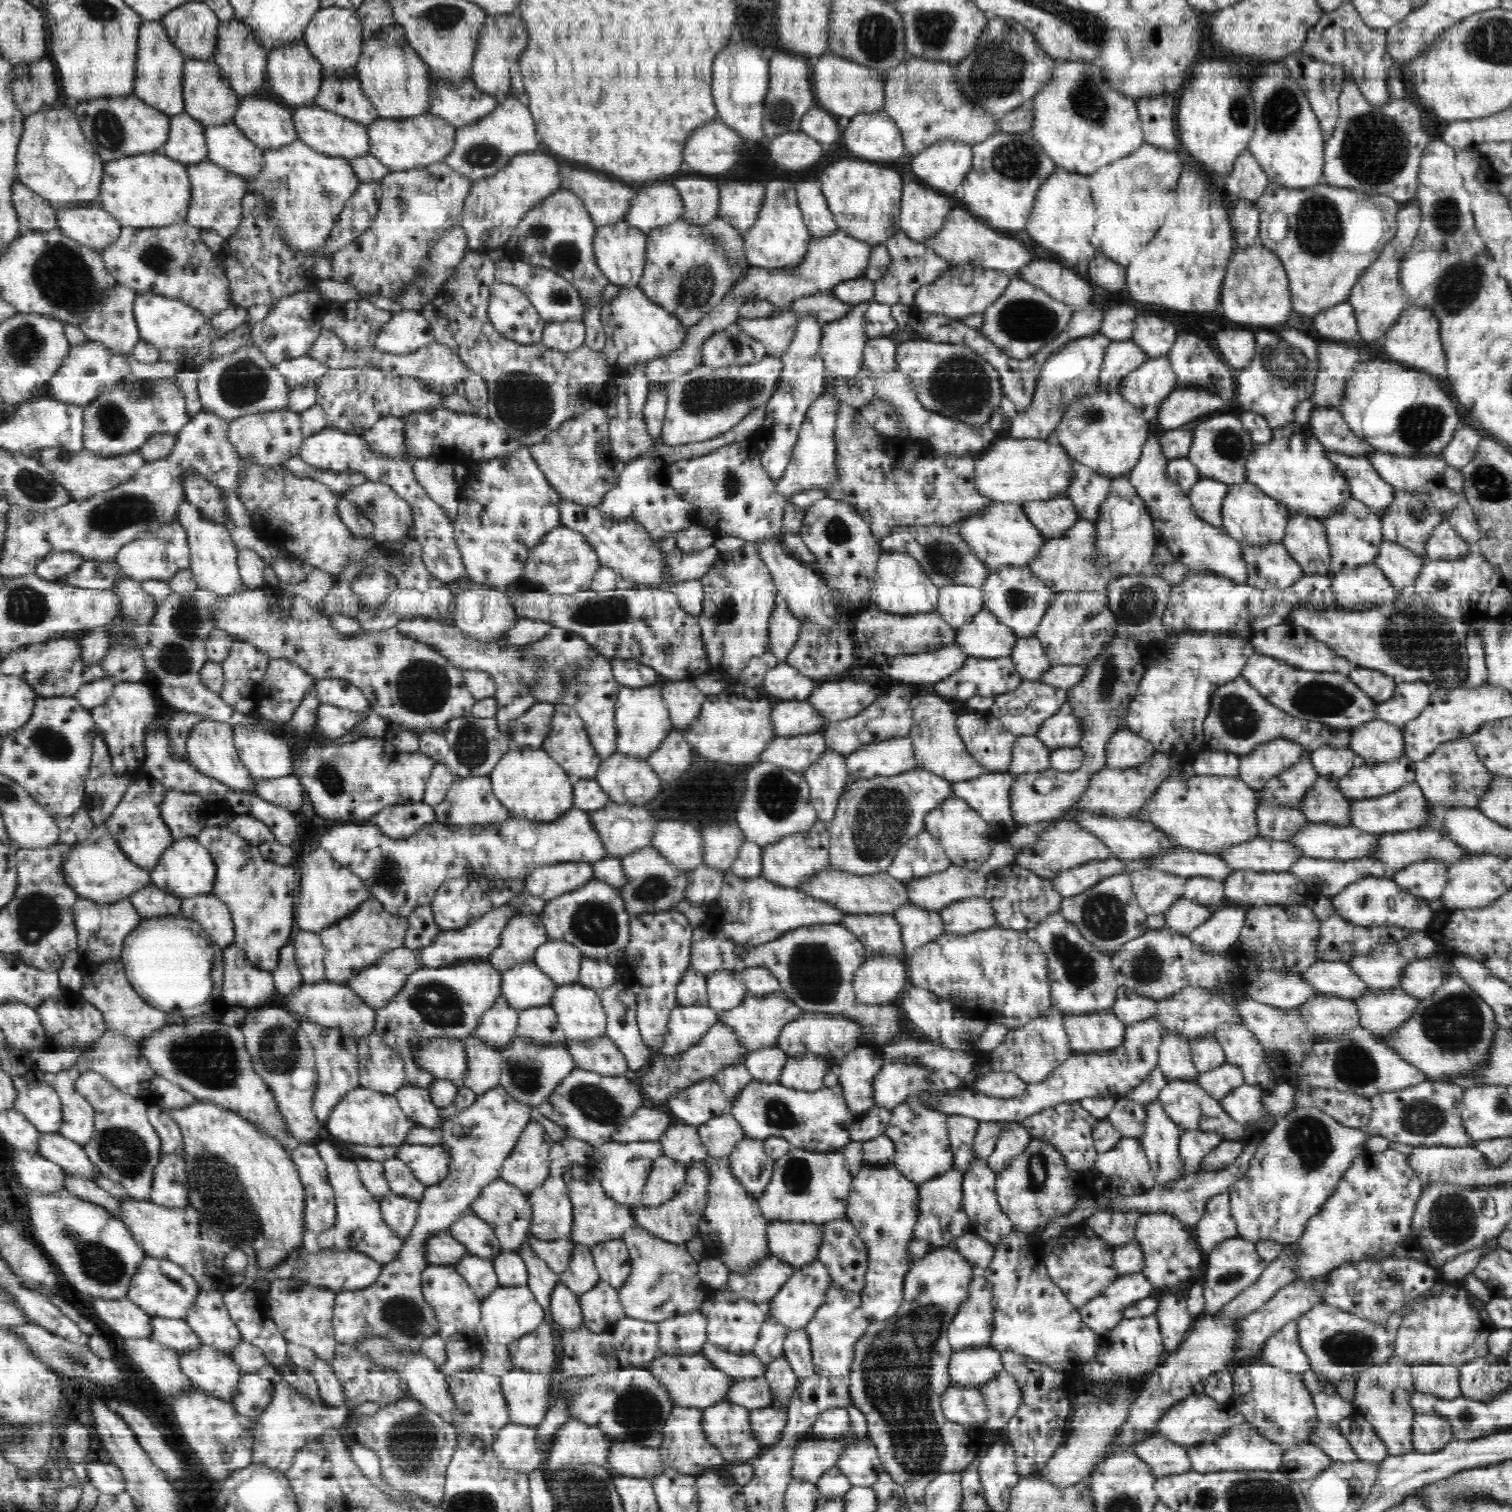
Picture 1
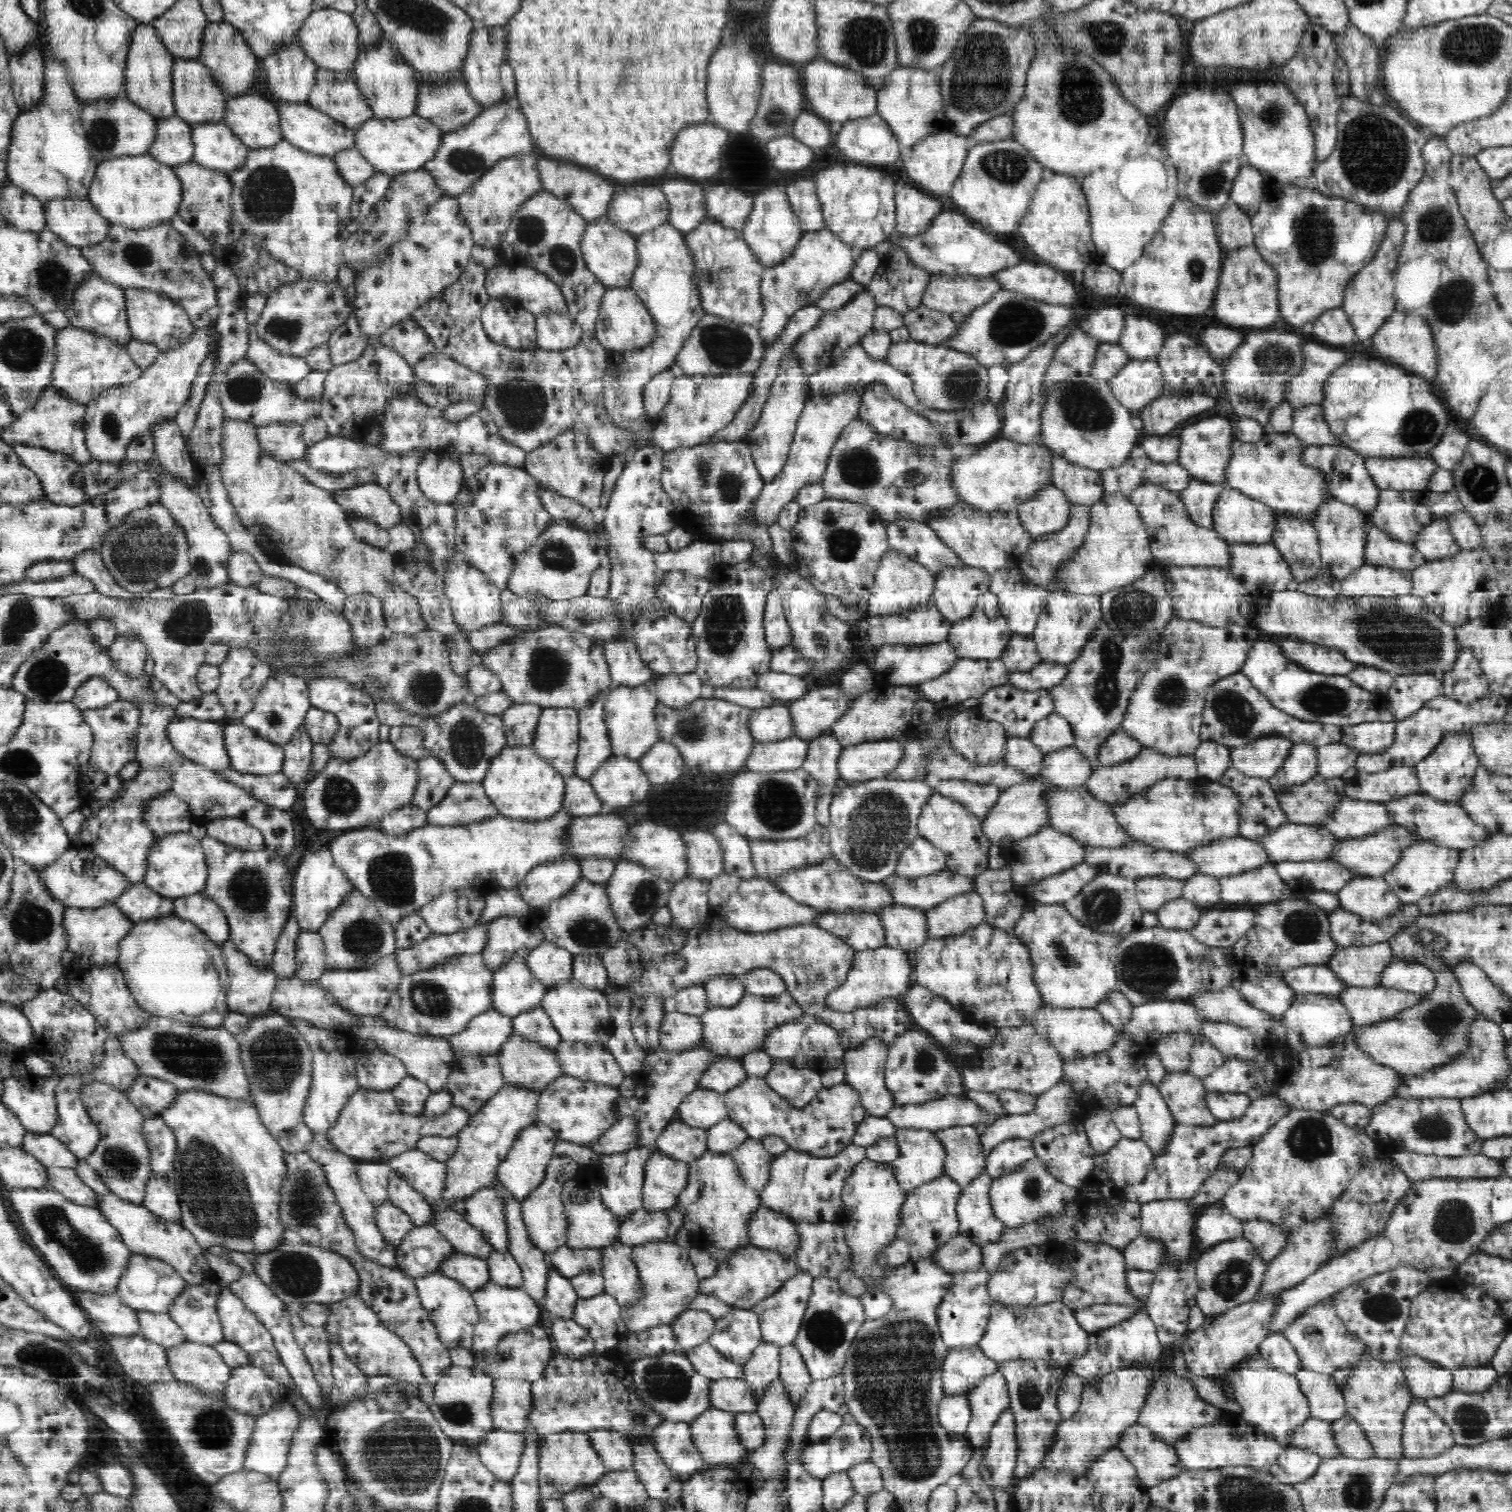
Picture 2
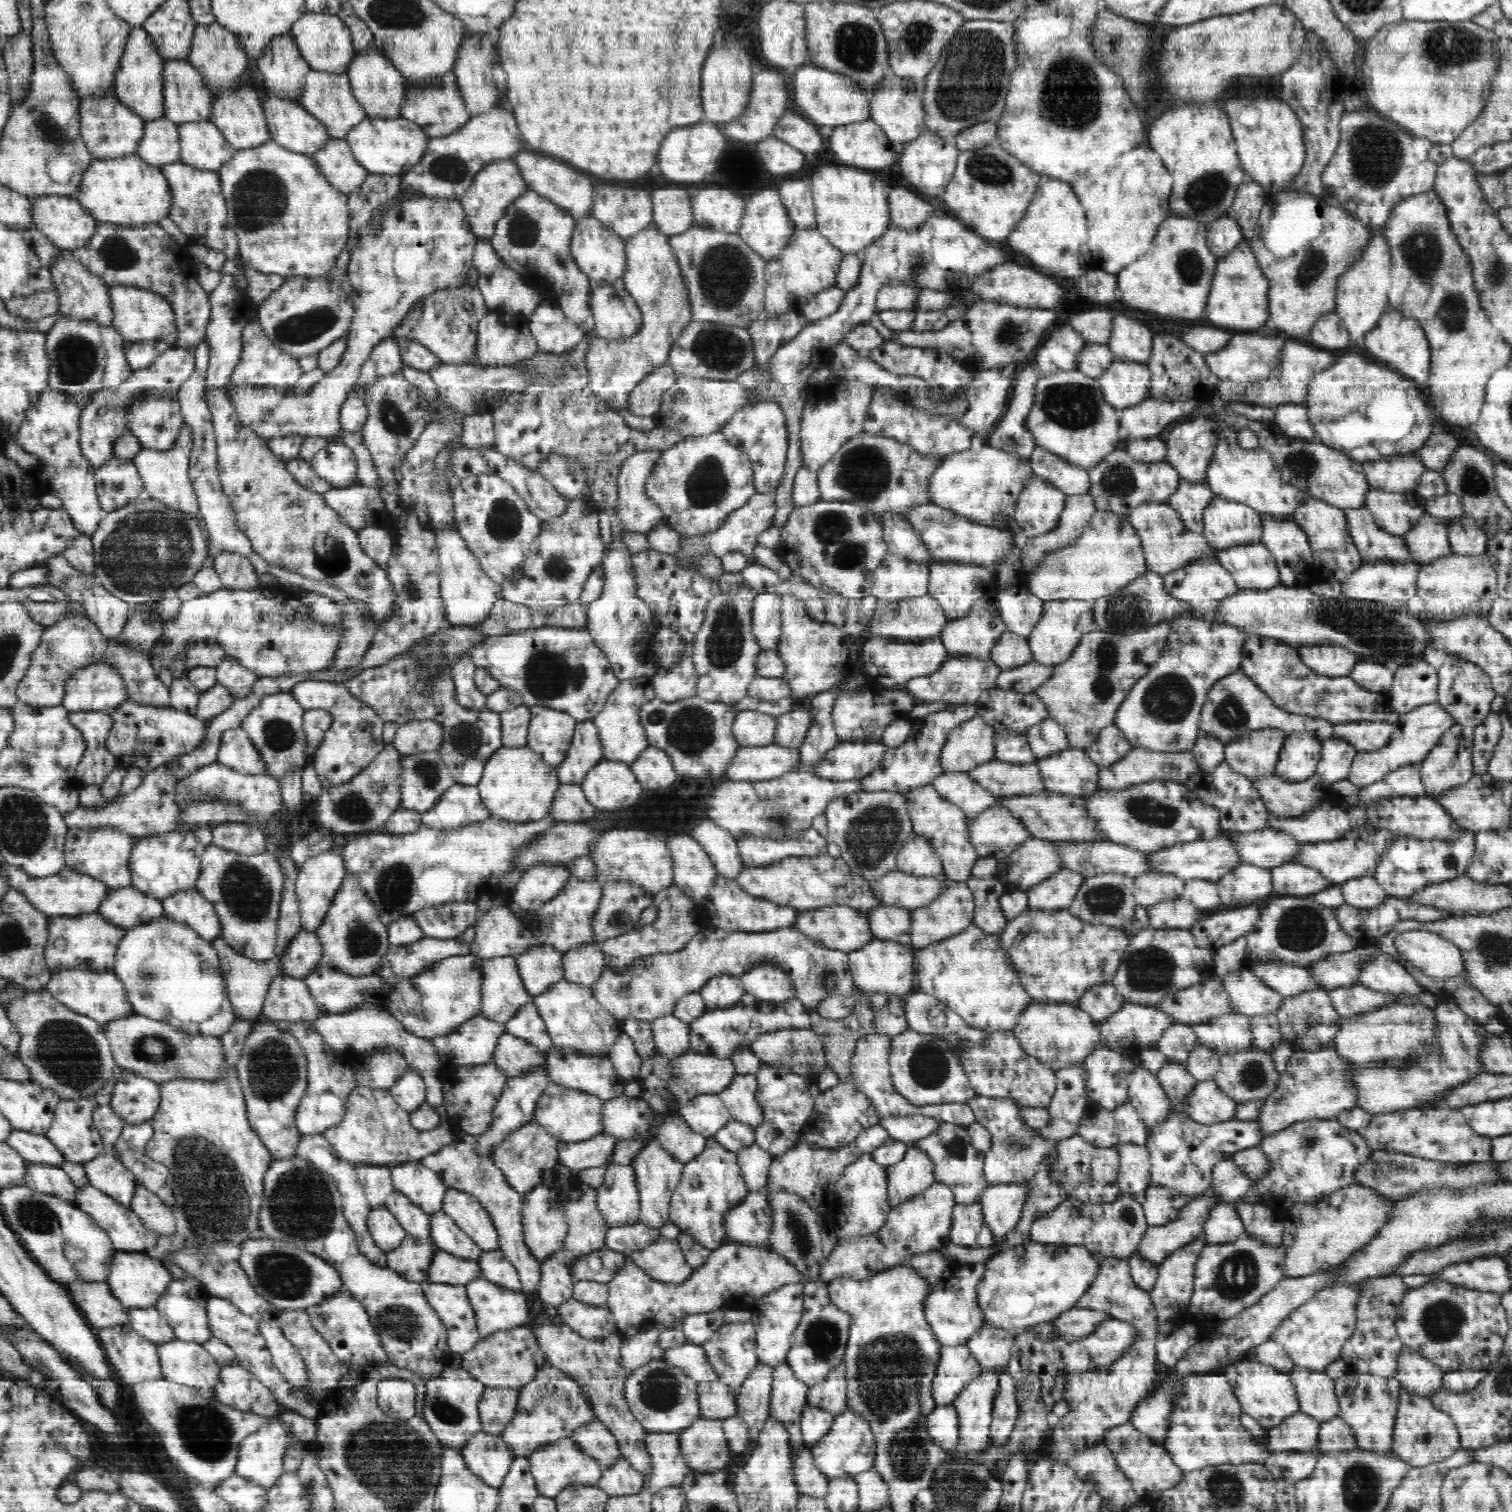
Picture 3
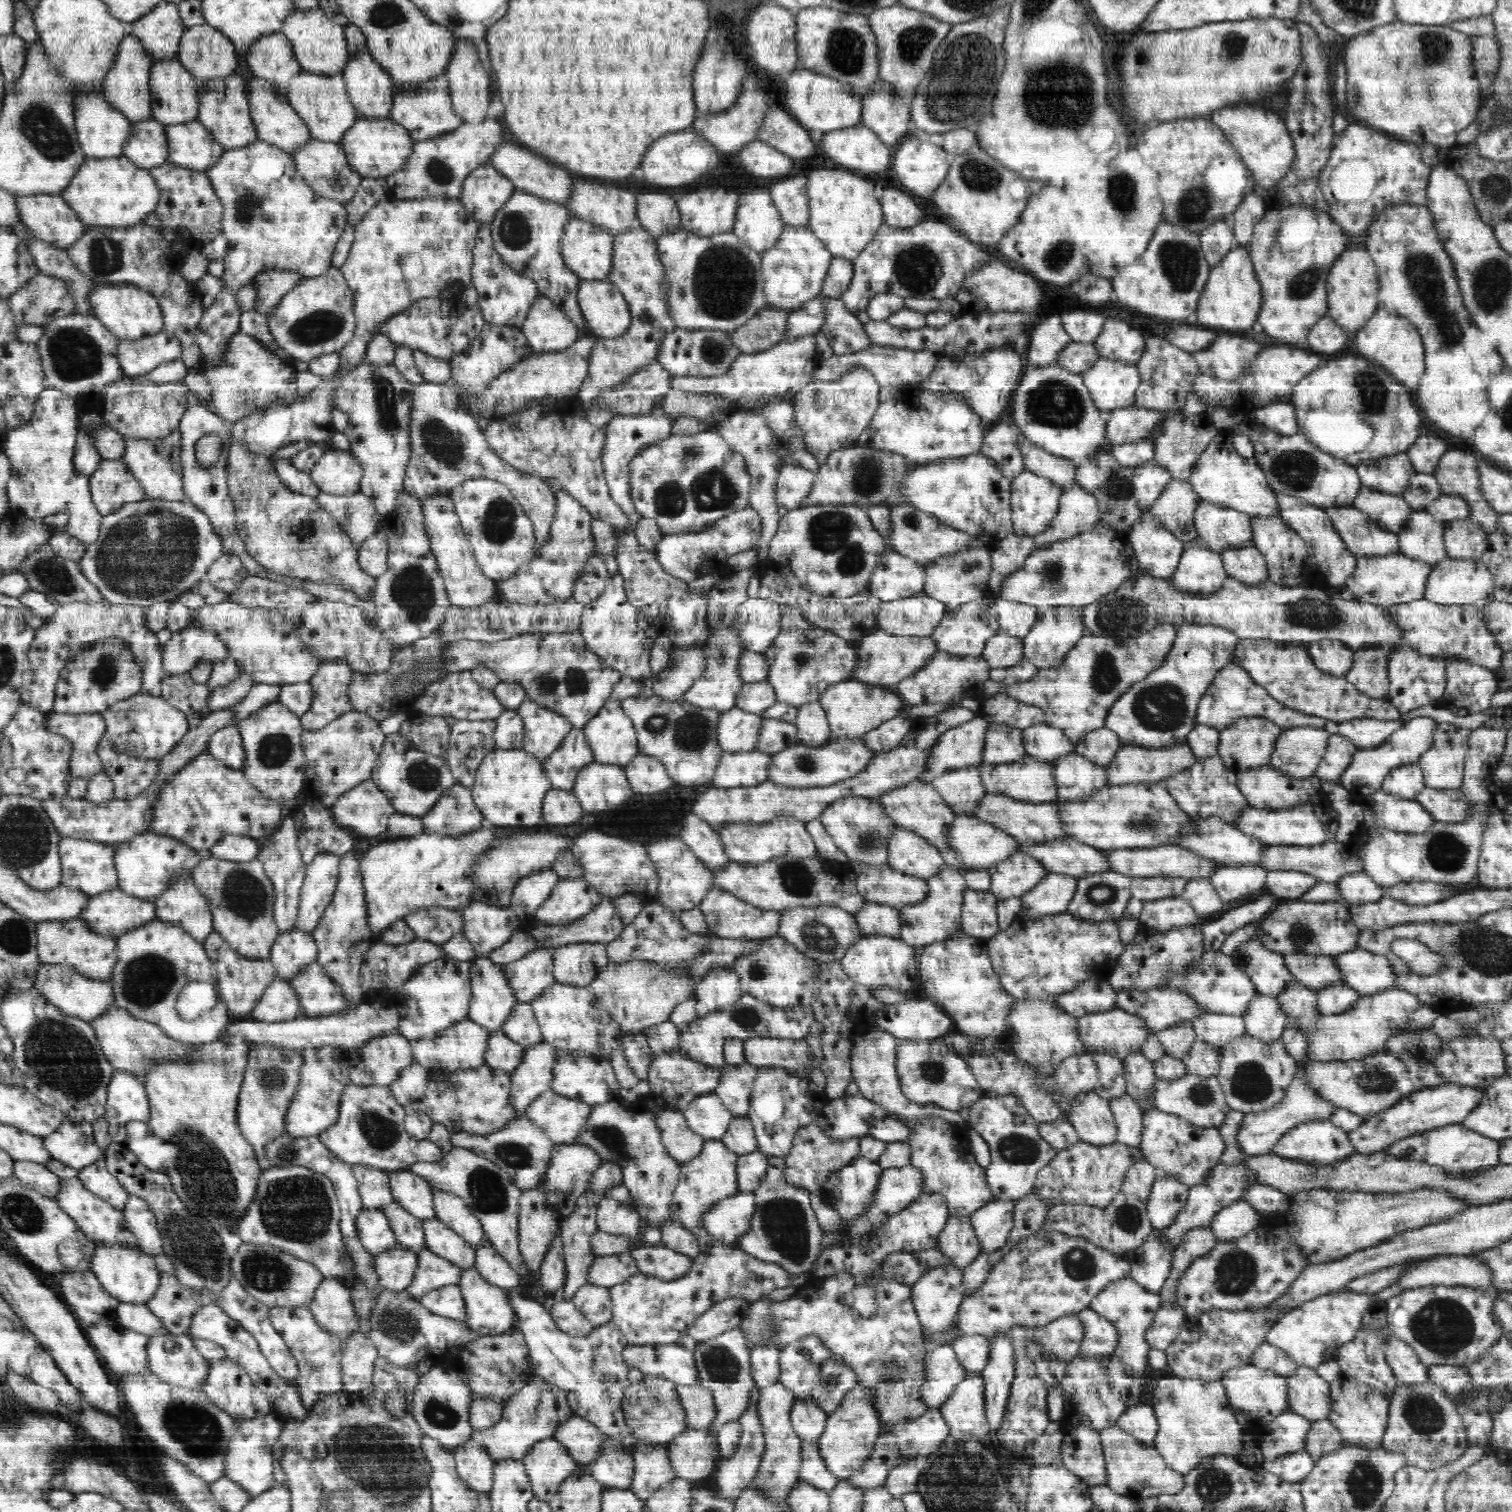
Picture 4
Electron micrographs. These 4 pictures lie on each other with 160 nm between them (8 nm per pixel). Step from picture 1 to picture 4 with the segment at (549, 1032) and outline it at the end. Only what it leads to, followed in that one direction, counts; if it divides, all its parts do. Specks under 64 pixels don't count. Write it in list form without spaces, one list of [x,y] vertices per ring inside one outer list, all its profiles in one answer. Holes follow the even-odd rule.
[[[518,1003],[500,1029],[510,1040],[526,1048],[543,1041],[531,1003]]]

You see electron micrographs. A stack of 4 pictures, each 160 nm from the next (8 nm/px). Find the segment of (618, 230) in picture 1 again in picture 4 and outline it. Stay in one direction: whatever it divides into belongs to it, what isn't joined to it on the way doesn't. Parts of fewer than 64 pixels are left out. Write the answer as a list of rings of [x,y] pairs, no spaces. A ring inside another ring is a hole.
[[[571,218],[561,240],[564,264],[580,280],[604,280],[613,259],[614,235],[587,220]]]

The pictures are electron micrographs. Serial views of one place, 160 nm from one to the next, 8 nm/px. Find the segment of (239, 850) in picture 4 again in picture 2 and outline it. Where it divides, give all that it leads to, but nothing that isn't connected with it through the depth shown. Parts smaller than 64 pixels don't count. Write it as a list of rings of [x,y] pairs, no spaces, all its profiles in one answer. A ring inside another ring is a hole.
[[[226,816],[205,822],[207,836],[238,849],[251,851],[266,848],[264,836],[258,828],[248,825],[244,819]]]

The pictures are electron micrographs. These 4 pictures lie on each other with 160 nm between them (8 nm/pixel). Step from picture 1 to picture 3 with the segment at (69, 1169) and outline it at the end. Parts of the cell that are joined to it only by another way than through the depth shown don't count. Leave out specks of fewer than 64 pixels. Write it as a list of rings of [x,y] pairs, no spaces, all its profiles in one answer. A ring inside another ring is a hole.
[[[12,1130],[4,1141],[30,1163],[60,1166],[66,1161],[60,1150],[48,1140],[47,1135]]]

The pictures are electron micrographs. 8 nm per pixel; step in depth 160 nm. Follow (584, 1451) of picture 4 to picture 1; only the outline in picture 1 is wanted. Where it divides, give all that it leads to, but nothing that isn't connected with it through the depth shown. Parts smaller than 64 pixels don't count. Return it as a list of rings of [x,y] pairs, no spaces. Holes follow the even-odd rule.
[[[618,1440],[609,1446],[606,1466],[613,1474],[652,1480],[664,1467],[659,1449],[623,1443]]]

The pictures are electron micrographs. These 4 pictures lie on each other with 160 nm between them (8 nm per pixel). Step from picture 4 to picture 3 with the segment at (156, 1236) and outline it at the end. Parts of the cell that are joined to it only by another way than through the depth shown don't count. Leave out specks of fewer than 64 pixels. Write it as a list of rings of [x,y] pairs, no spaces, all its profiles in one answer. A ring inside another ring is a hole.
[[[138,1185],[129,1207],[140,1217],[145,1227],[160,1236],[168,1236],[176,1230],[173,1209],[168,1208],[153,1192]]]

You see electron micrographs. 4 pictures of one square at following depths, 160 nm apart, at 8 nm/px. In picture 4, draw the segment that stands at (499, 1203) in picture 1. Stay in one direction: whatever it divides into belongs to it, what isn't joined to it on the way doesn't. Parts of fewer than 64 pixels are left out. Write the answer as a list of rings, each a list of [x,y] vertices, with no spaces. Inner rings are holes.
[[[432,1188],[435,1218],[457,1232],[475,1249],[486,1242],[485,1234],[477,1216],[455,1194]]]

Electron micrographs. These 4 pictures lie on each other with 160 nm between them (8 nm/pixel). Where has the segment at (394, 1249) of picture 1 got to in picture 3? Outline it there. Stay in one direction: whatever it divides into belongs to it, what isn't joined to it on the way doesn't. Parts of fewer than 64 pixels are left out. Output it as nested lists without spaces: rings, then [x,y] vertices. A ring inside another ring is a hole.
[[[336,1160],[336,1164],[328,1170],[328,1173],[342,1195],[343,1213],[349,1227],[356,1235],[360,1253],[372,1264],[382,1268],[387,1267],[387,1252],[378,1249],[367,1227],[367,1216],[372,1208],[358,1180],[355,1164],[346,1160]]]

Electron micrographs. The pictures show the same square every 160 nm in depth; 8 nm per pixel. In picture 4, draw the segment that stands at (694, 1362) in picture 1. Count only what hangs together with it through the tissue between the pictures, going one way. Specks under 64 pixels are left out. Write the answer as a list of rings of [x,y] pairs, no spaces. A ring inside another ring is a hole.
[[[644,1377],[641,1382],[630,1385],[624,1392],[621,1405],[625,1423],[635,1442],[643,1440],[665,1445],[688,1429],[685,1410],[678,1400],[678,1385],[662,1377]]]

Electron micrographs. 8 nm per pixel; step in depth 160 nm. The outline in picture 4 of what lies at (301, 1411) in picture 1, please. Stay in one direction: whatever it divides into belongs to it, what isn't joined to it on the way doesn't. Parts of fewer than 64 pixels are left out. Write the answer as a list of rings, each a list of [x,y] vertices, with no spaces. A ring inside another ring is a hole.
[[[270,1412],[266,1416],[253,1419],[239,1419],[233,1435],[228,1440],[225,1451],[224,1477],[240,1484],[250,1496],[255,1497],[270,1488],[274,1488],[279,1483],[280,1478],[277,1473],[276,1456],[271,1453],[276,1439],[281,1435],[282,1422],[278,1421],[275,1412]]]

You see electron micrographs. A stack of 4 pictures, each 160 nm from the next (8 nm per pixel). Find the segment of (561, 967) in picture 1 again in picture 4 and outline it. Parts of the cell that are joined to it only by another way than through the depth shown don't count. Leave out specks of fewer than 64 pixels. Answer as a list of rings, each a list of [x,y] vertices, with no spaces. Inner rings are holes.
[[[552,948],[534,949],[503,966],[519,1003],[531,1003],[546,988],[556,983],[553,973],[554,951]]]

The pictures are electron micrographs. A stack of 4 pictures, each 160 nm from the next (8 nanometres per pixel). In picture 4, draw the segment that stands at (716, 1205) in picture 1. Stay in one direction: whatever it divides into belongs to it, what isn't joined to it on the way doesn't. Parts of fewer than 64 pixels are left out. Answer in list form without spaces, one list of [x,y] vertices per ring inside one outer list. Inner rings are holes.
[[[706,1140],[701,1153],[692,1160],[681,1163],[678,1184],[674,1190],[669,1220],[682,1225],[696,1235],[701,1250],[712,1246],[714,1238],[707,1234],[702,1219],[706,1211],[718,1201],[739,1192],[737,1181],[737,1160],[739,1155],[732,1152],[718,1140]]]

